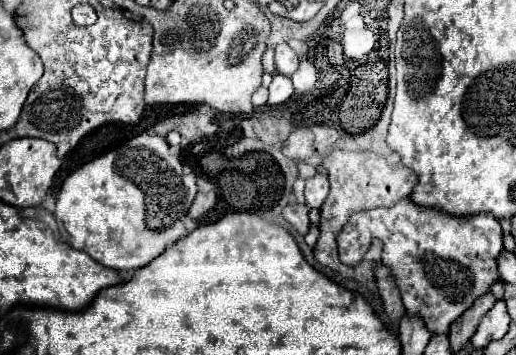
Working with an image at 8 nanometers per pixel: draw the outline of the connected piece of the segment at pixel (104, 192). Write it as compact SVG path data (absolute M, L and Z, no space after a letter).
M141 133L117 149L81 165L61 185L54 216L61 236L75 249L85 251L97 263L117 269L141 269L159 257L169 245L185 235L183 219L197 195L195 173L185 173L179 155L173 155L165 137L155 133Z

